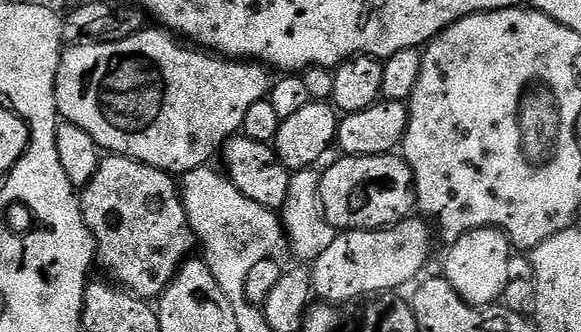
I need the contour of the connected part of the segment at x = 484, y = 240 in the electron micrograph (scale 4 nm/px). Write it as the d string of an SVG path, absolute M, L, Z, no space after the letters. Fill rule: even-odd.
M492 227L472 229L464 233L458 241L451 243L448 250L442 272L464 302L480 309L495 305L510 282L512 245L505 234Z

